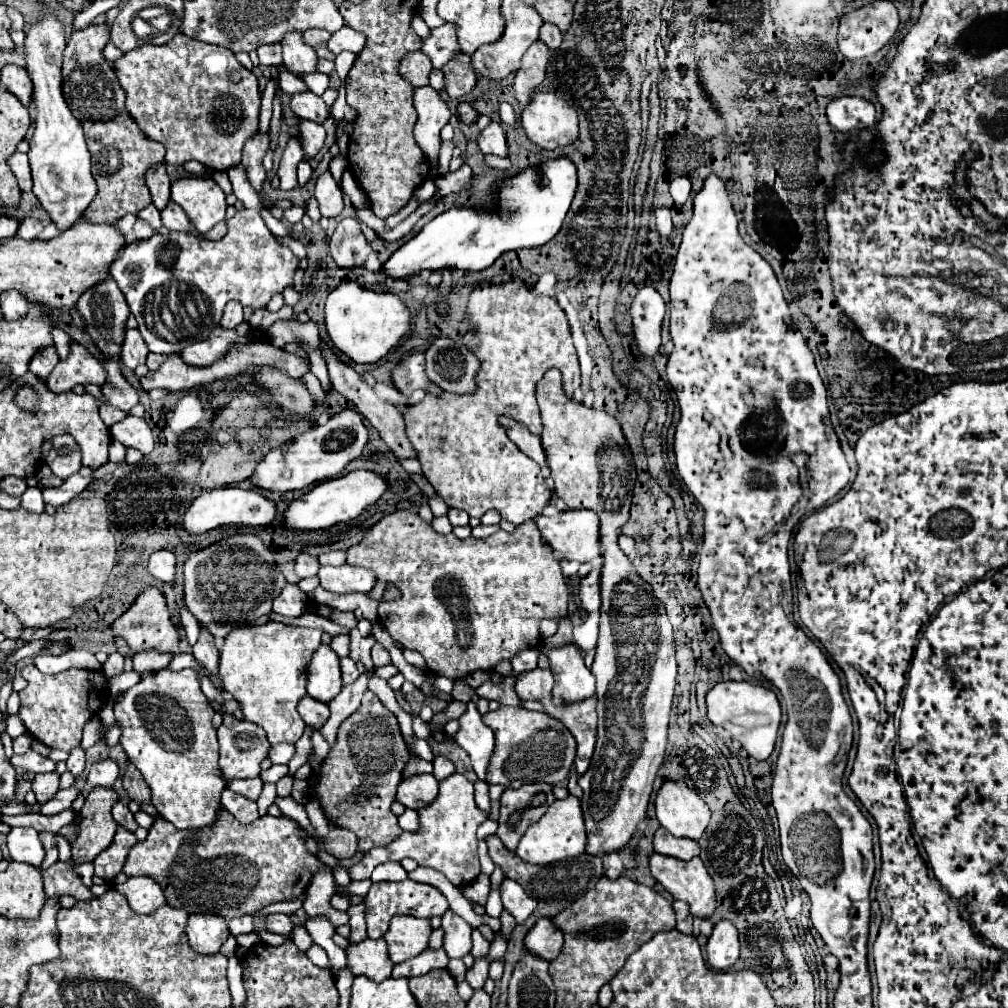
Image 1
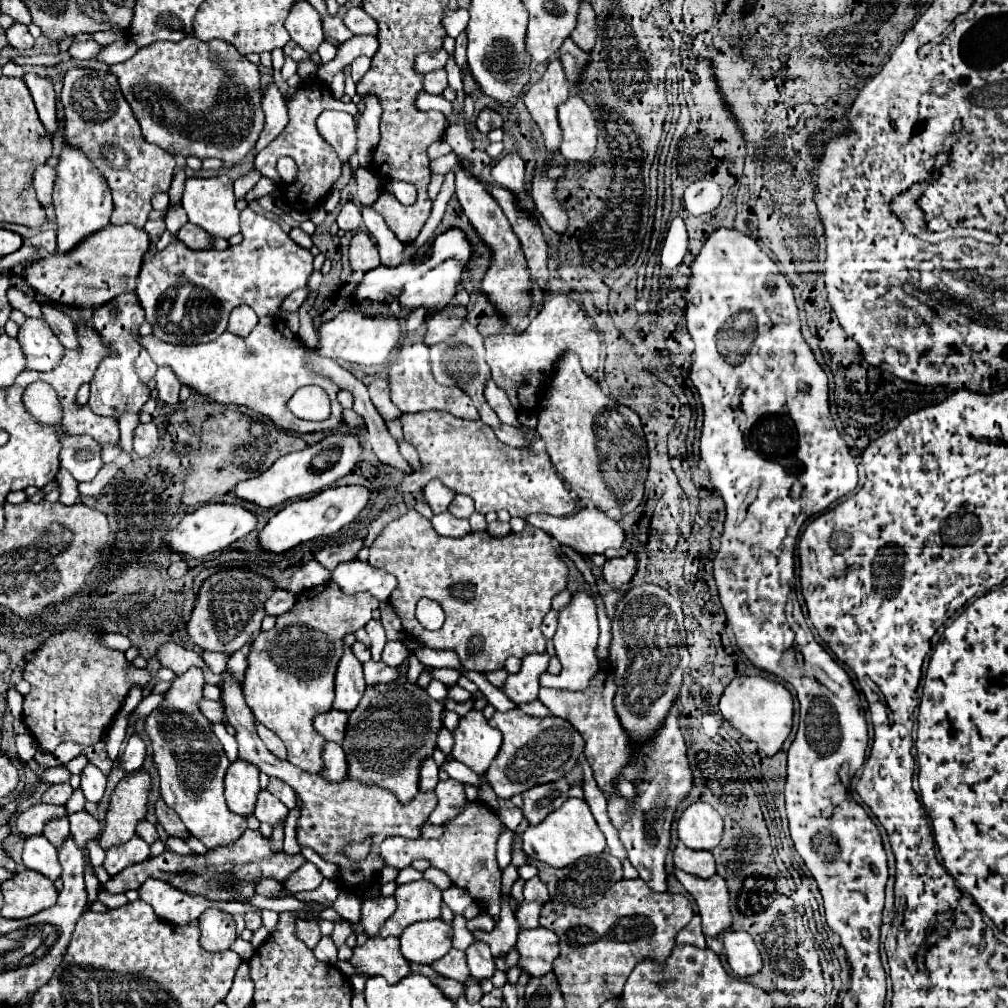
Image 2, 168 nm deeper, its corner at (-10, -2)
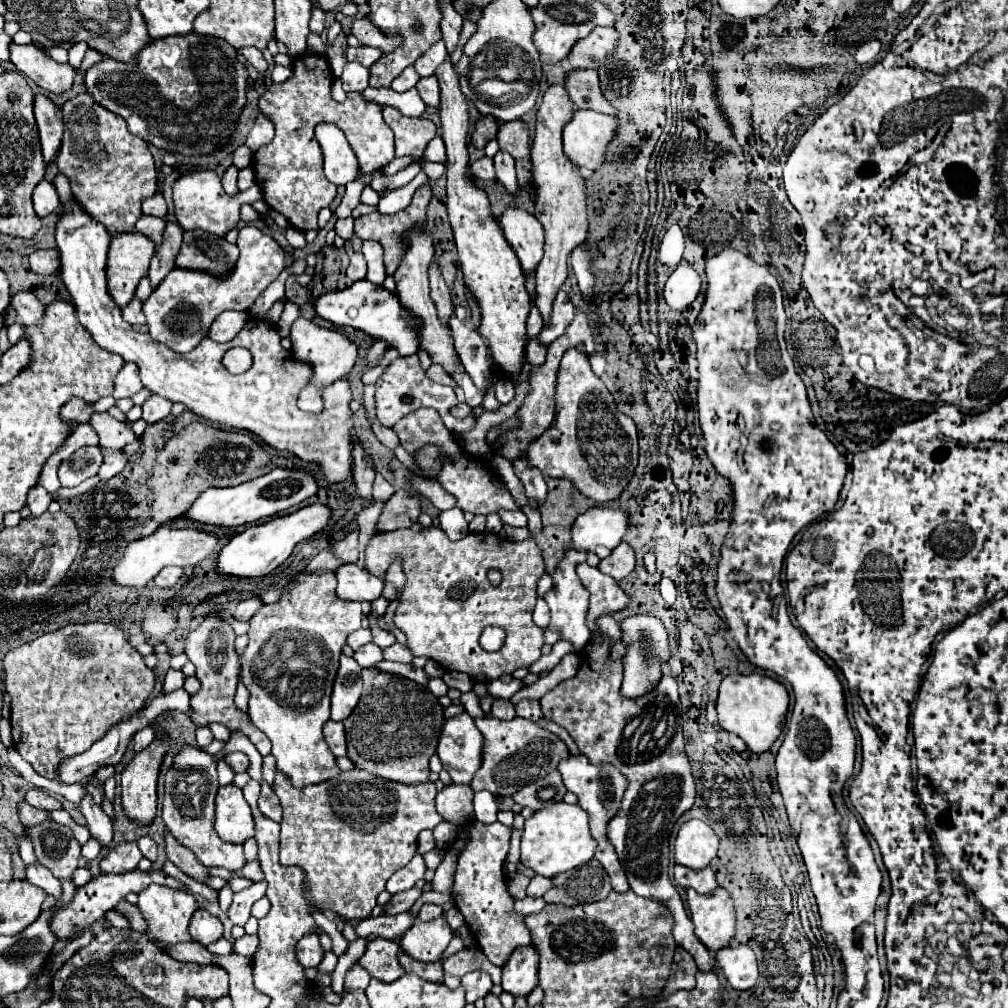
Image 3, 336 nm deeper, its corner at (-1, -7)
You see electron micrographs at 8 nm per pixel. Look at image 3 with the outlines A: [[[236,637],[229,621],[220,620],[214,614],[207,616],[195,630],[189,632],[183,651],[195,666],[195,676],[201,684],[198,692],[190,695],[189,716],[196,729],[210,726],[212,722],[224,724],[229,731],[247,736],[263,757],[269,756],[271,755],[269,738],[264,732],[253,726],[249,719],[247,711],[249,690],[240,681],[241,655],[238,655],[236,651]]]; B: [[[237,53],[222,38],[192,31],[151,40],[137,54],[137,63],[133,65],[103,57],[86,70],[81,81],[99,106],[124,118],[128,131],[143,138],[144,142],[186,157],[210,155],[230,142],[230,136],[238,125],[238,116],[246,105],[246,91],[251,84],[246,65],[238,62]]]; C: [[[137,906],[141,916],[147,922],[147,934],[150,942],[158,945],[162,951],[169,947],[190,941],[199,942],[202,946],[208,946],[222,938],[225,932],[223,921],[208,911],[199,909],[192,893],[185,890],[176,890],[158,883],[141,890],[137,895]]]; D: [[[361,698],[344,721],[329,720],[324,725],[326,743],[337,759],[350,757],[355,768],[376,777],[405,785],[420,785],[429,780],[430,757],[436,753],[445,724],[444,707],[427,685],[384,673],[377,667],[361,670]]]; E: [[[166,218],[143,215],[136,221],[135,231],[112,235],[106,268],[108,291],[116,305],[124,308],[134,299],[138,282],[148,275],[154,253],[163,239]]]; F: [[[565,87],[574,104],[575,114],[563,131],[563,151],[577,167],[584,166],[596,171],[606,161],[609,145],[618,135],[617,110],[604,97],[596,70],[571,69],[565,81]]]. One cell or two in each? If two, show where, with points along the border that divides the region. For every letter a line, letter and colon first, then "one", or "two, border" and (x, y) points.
A: two, border (239, 680), (234, 692), (234, 703), (246, 711)
B: one
C: two, border (198, 908), (189, 919), (188, 925), (188, 933), (193, 940)
D: two, border (343, 721), (345, 739), (347, 756)
E: two, border (135, 231), (144, 233), (157, 245)
F: two, border (575, 110), (594, 109), (601, 113), (616, 115)

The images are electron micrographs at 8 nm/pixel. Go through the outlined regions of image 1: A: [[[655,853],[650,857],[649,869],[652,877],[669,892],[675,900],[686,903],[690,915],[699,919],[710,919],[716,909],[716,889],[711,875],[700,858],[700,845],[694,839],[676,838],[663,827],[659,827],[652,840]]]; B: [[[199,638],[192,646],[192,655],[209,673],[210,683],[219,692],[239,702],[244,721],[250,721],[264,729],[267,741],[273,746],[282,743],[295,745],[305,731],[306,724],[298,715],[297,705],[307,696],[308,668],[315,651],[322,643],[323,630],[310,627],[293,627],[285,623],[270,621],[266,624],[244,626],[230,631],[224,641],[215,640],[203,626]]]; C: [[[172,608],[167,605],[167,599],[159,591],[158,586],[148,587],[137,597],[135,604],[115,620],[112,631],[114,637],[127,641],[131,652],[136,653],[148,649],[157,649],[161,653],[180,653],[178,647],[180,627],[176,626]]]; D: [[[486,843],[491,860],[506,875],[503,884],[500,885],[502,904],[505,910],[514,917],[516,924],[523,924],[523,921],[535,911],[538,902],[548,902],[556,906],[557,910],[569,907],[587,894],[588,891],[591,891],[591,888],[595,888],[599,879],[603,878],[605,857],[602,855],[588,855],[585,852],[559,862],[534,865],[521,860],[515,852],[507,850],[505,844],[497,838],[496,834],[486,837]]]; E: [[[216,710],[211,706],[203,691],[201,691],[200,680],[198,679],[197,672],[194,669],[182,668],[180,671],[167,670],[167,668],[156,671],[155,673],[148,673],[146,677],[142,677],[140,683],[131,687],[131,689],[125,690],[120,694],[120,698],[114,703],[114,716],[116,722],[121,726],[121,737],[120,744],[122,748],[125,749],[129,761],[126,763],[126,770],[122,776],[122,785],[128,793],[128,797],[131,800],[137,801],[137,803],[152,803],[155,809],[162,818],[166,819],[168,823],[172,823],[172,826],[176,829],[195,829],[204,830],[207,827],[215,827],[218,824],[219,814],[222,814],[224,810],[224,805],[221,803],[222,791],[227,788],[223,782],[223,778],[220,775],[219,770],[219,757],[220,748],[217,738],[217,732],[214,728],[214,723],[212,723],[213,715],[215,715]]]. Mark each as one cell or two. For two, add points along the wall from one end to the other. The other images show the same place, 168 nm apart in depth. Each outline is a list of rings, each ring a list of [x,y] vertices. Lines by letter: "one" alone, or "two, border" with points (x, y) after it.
A: two, border (655, 853), (683, 861), (699, 856)
B: two, border (220, 643), (218, 672), (224, 692)
C: one
D: two, border (506, 878), (512, 878), (537, 902)
E: two, border (128, 762), (136, 768), (141, 778), (150, 788), (150, 802)

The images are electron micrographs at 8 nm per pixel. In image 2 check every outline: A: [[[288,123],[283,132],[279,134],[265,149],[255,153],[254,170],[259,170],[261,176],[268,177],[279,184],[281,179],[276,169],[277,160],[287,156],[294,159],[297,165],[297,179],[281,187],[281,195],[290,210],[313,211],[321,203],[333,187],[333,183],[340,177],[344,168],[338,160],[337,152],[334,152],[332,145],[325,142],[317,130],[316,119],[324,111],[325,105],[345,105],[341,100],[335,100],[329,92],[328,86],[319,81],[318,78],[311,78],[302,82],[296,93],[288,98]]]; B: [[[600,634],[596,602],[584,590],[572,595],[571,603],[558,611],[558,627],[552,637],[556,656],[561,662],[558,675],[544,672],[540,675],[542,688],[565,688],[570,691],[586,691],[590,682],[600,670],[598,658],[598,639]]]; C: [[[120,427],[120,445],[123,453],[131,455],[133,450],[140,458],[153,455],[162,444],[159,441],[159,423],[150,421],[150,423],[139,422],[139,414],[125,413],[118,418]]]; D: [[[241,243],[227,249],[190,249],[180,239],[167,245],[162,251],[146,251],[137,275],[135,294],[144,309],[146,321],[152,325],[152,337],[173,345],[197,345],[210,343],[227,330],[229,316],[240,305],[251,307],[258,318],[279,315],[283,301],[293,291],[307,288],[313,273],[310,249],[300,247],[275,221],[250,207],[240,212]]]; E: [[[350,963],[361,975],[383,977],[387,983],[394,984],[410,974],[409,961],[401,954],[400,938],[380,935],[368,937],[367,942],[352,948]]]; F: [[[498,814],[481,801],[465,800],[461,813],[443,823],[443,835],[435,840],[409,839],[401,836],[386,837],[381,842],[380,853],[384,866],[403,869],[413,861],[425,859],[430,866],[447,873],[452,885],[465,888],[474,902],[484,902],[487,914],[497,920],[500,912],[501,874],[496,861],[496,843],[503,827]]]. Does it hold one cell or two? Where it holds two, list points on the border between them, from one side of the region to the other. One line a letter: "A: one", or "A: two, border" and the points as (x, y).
A: one
B: one
C: two, border (139, 422), (132, 432), (131, 442), (133, 449)
D: one
E: one
F: one

